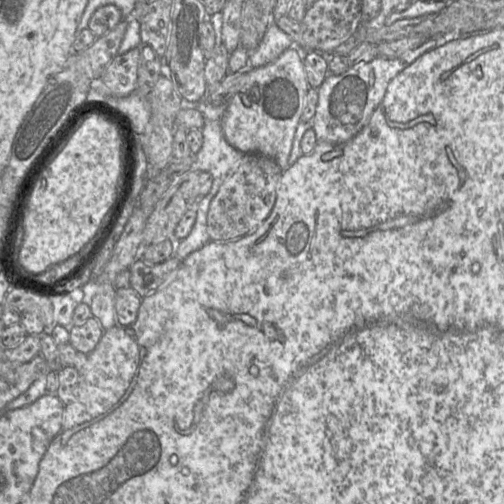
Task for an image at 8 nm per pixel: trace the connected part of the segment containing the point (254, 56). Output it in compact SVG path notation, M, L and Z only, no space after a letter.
M271 22L257 48L248 52L248 65L252 69L265 66L293 44L293 40Z

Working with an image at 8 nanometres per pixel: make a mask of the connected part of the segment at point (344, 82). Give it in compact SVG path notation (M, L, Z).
M427 38L420 46L408 50L396 58L376 56L367 63L349 67L340 75L328 74L317 88L316 110L311 121L317 142L340 144L352 139L368 123L381 102L391 79L426 51L438 46L442 38Z

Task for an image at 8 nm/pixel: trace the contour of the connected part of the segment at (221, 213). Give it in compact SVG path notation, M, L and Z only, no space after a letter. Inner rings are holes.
M245 154L237 170L220 186L207 214L207 231L211 240L223 241L243 237L258 227L270 214L276 200L277 186L283 170L271 158Z

